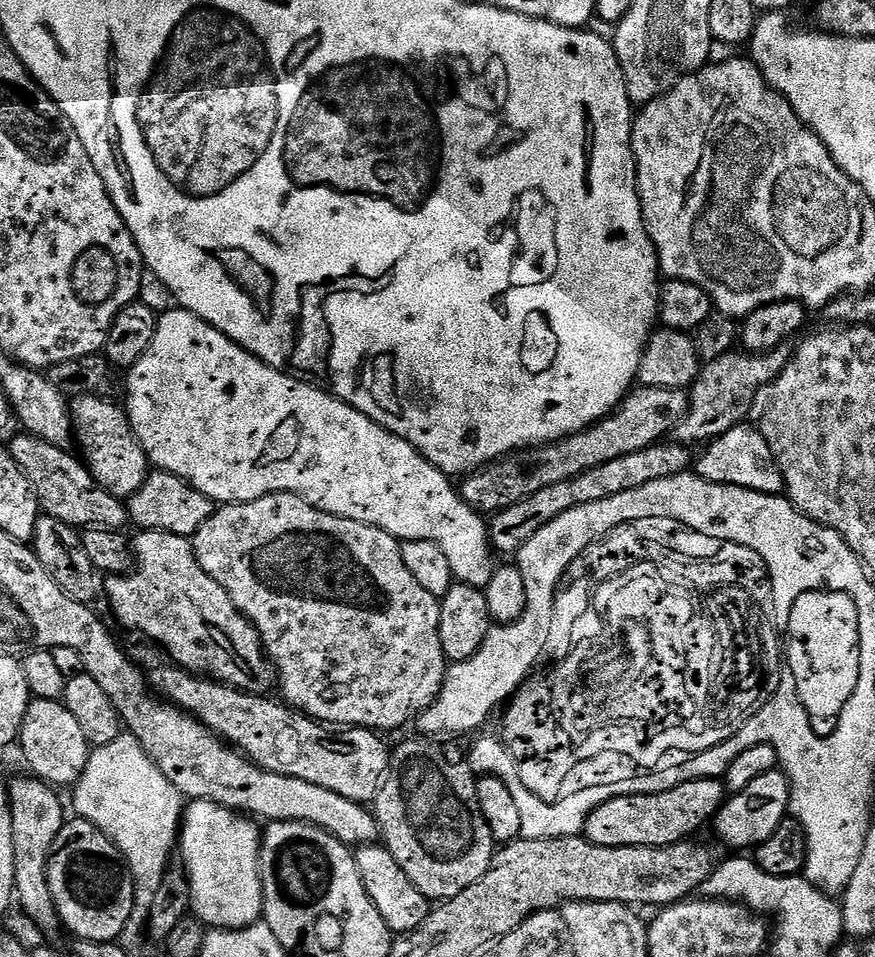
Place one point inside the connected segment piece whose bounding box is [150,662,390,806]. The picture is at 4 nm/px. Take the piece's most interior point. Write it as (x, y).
(353, 762)

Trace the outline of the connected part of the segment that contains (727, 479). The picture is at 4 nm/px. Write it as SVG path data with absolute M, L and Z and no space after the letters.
M743 423L737 428L726 430L726 434L711 441L701 452L704 453L701 456L699 453L694 472L704 480L754 490L767 496L778 496L785 491L782 470L776 464L766 438L762 438L762 434L754 426Z

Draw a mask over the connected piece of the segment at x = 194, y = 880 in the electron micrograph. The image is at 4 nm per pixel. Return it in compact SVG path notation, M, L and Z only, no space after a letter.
M194 800L185 807L178 833L178 853L184 859L182 871L188 878L191 915L209 929L249 928L261 919L264 910L264 887L260 881L260 844L262 832L255 819L209 800Z

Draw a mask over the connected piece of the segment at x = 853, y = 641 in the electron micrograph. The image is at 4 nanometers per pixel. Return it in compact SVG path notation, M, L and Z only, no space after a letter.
M808 592L794 602L786 636L786 666L798 687L799 700L813 720L816 735L828 737L835 728L833 721L839 719L845 702L857 688L859 630L856 602L846 592Z

